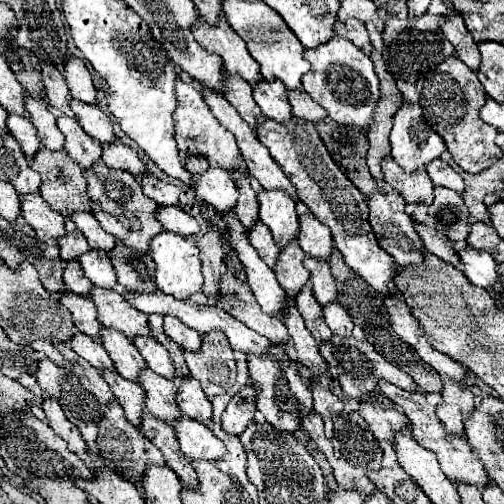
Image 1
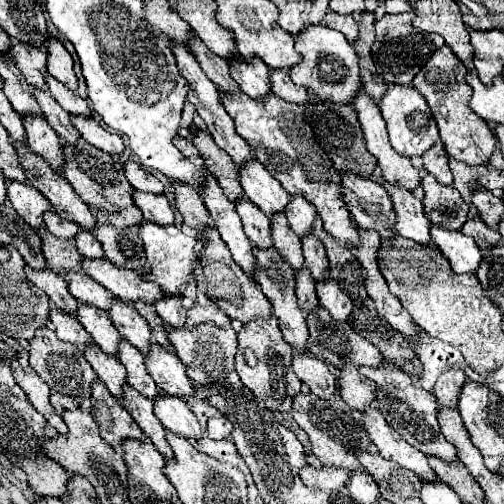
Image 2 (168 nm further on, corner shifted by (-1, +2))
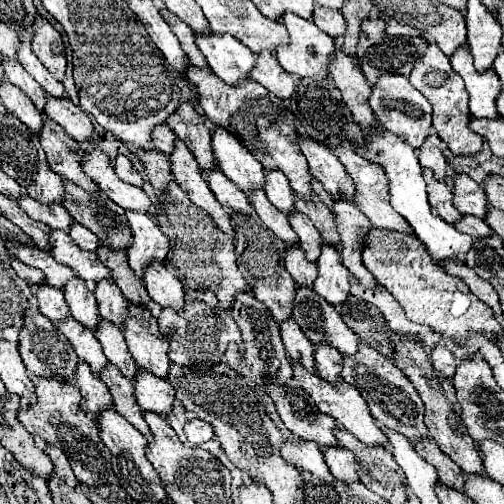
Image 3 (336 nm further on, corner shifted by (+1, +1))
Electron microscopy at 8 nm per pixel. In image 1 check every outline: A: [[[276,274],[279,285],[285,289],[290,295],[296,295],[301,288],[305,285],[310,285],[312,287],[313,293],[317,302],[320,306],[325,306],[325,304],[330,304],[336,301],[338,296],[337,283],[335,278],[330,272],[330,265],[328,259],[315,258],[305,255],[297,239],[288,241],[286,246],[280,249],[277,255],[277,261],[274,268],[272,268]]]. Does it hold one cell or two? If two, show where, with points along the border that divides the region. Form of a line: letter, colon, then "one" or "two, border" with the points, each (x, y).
A: two, border (306, 255), (303, 258), (303, 266), (309, 273), (309, 283)

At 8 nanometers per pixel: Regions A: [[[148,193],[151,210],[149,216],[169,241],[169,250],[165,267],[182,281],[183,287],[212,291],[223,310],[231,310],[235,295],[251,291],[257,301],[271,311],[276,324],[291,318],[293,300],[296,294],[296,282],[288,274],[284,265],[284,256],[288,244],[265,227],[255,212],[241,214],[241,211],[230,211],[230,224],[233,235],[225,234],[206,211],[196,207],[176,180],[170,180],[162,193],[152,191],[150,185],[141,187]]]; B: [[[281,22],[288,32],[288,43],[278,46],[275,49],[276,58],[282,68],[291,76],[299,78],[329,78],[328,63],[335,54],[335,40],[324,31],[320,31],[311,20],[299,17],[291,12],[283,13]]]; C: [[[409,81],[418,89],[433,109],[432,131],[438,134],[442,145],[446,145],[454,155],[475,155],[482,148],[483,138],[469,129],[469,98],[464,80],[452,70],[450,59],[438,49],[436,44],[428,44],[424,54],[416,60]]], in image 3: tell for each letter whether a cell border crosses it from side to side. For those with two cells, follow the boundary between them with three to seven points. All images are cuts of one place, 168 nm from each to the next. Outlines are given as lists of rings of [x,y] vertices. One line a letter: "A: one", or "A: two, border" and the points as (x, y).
A: two, border (234, 235), (235, 262), (250, 290)
B: one
C: one

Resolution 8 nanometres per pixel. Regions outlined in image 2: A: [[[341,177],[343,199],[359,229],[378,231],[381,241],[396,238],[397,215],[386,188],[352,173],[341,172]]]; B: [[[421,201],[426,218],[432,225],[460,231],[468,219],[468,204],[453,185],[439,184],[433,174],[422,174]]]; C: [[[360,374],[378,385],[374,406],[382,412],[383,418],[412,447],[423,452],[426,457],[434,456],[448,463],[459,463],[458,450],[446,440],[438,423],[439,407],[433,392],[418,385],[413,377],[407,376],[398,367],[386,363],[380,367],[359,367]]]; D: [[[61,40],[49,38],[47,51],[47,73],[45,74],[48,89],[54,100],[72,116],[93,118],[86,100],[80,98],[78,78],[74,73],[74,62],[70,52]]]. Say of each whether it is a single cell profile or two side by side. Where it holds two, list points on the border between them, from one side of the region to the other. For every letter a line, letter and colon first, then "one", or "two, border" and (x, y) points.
A: one
B: one
C: one
D: two, border (47, 73), (49, 72), (76, 92)

